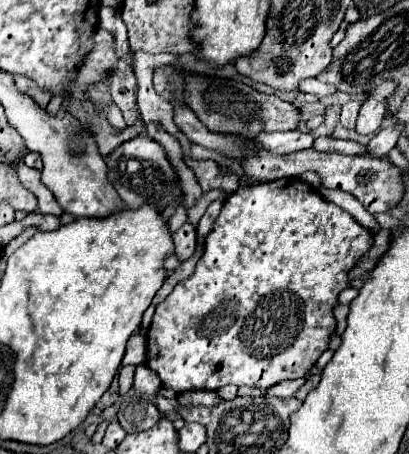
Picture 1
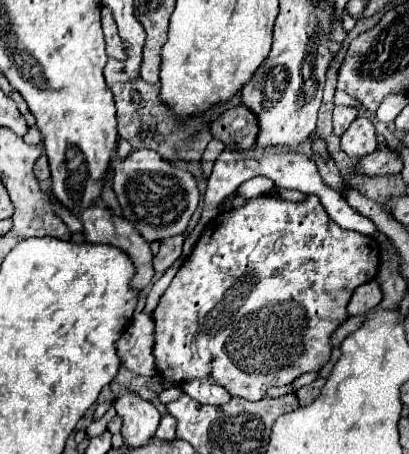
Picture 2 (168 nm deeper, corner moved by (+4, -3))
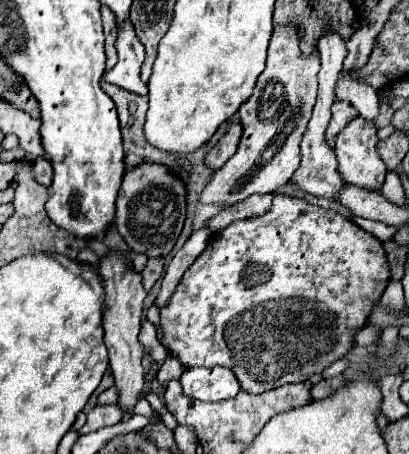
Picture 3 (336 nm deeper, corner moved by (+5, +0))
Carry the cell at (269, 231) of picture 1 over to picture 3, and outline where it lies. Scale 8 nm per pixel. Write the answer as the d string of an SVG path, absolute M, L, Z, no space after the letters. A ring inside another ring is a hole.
M276 194L274 202L272 202L272 208L266 214L256 216L256 218L236 220L230 226L226 226L222 232L212 234L204 252L184 272L184 276L178 282L178 286L176 286L174 294L170 296L168 304L160 308L162 344L180 360L180 364L184 368L192 368L192 366L206 366L206 368L226 366L226 368L230 368L234 372L234 376L238 378L240 386L250 394L268 392L268 390L284 386L284 384L304 382L312 374L322 372L332 362L340 360L352 348L352 336L362 326L366 326L368 314L370 314L374 302L382 296L388 280L390 280L388 260L386 260L386 252L382 248L382 242L378 238L374 238L372 234L368 234L366 230L356 226L350 218L340 216L336 210L320 208L316 204L306 202L304 198L296 198L296 196L288 196L288 194Z

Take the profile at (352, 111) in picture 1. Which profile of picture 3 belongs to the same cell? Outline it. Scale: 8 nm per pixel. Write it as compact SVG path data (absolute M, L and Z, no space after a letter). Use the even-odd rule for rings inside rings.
M346 100L336 102L336 104L332 106L332 120L330 120L330 126L328 126L328 130L326 130L326 138L328 138L328 140L330 140L330 138L336 138L338 132L340 132L350 120L354 120L356 116L358 116L358 110L356 110L350 102L346 102Z

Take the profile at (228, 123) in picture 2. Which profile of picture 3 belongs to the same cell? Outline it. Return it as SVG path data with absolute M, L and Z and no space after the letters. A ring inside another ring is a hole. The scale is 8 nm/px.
M230 120L228 124L228 130L226 134L220 138L220 142L208 152L206 156L206 166L212 168L212 170L218 170L222 168L238 150L238 144L240 144L240 138L242 138L242 124L240 120Z

